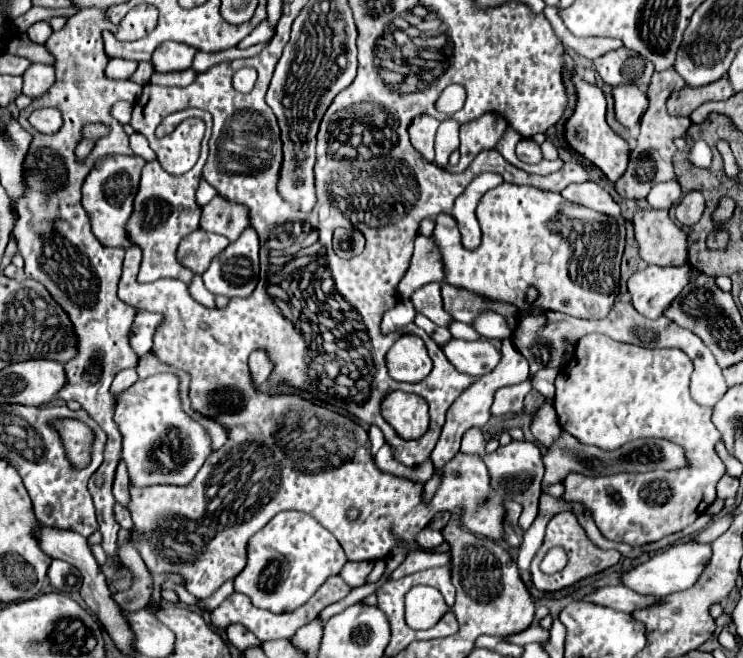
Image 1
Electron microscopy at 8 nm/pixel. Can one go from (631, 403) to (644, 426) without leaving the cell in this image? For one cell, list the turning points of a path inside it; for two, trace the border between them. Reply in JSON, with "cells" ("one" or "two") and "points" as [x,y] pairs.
{"cells":"one","points":[[641,415]]}

